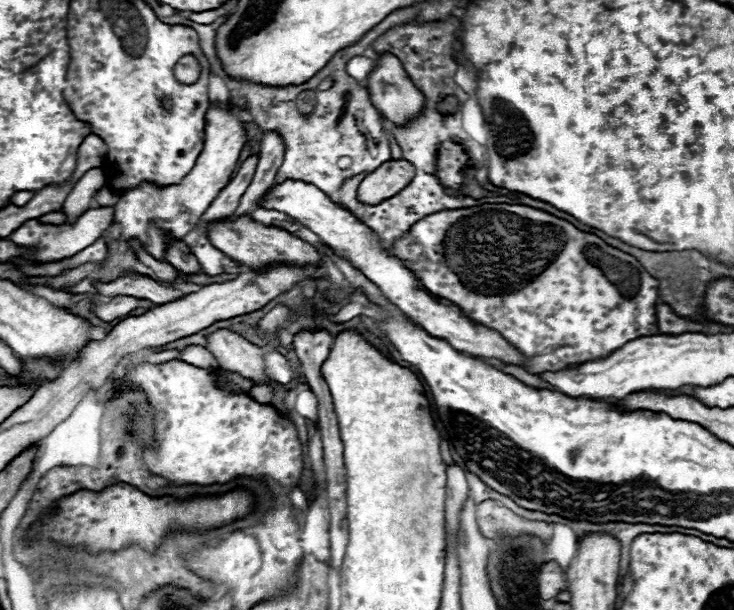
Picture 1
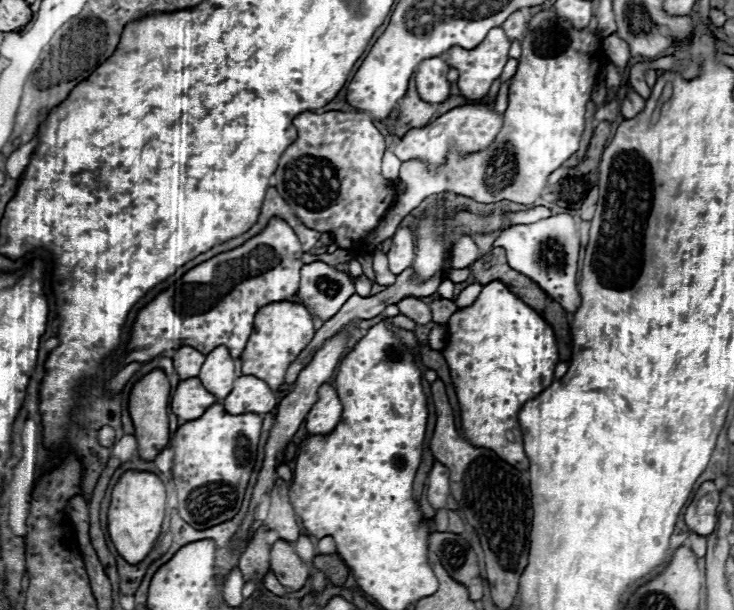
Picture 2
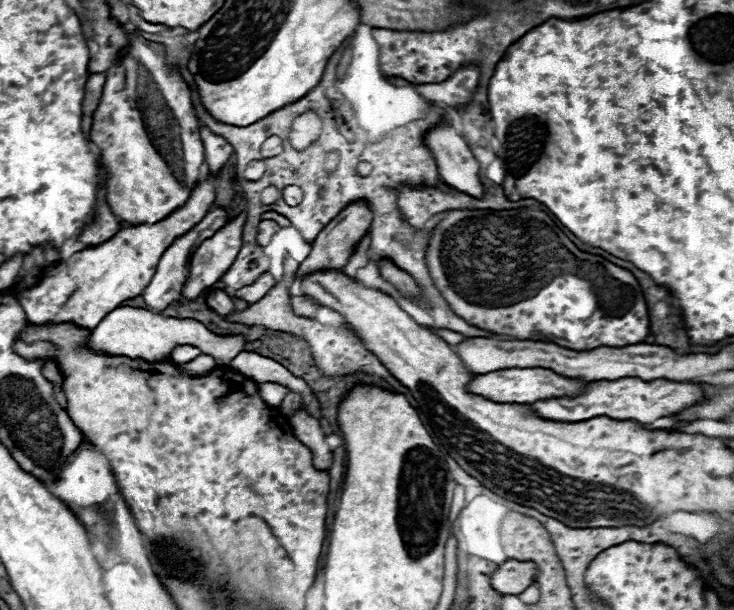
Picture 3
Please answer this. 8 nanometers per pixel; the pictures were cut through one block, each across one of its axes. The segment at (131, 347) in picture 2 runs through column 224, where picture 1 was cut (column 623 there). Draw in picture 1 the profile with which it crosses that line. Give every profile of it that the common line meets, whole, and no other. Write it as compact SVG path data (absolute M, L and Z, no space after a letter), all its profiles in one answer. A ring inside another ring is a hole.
M482 204L482 206L472 206L472 208L458 208L458 210L444 210L444 212L436 212L432 216L426 216L422 220L418 220L408 232L406 238L398 238L392 246L390 246L390 254L396 256L398 260L402 260L402 264L412 270L416 274L416 278L436 296L446 298L450 302L454 302L456 306L460 306L468 318L472 318L478 324L484 324L492 330L498 330L510 344L514 344L522 354L526 356L538 356L544 352L544 348L552 348L554 346L578 346L584 344L584 340L590 342L590 346L594 344L594 360L598 358L606 358L610 356L614 350L622 348L624 344L642 338L642 336L654 336L658 334L658 320L656 320L656 304L658 304L658 280L654 276L650 276L646 272L646 268L630 254L608 246L602 238L598 238L596 234L590 232L582 232L578 230L574 224L570 224L568 220L556 218L544 210L536 210L532 206L524 206L524 204ZM612 258L612 282L608 282L606 274L602 272L602 268L598 268L598 260L608 260Z

